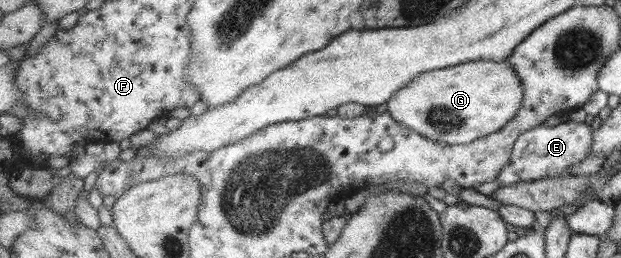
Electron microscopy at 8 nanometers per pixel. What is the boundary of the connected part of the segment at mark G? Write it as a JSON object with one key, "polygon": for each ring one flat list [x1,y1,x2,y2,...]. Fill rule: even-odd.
{"polygon":[[509,60,502,63,494,61,472,61,450,68,440,68,424,72,400,89,387,104,393,117,416,130,418,133,440,142,452,145,471,144,472,142,496,133,510,125,522,109,526,91,522,87,522,77]]}

